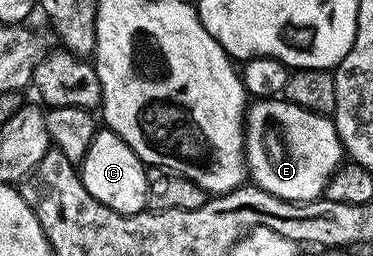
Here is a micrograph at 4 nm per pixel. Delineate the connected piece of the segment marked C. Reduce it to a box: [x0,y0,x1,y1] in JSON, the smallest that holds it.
[81,128,148,214]

